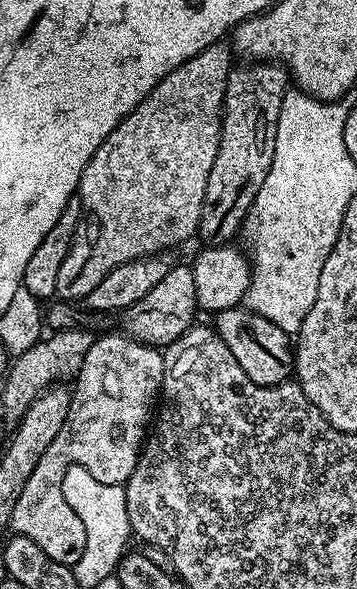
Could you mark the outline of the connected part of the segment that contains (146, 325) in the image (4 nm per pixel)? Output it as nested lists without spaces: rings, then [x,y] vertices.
[[[175,264],[142,300],[137,300],[137,304],[122,311],[121,318],[127,325],[126,333],[136,341],[151,347],[166,348],[196,325],[195,314],[197,315],[197,288],[193,288],[193,272],[190,265]]]

